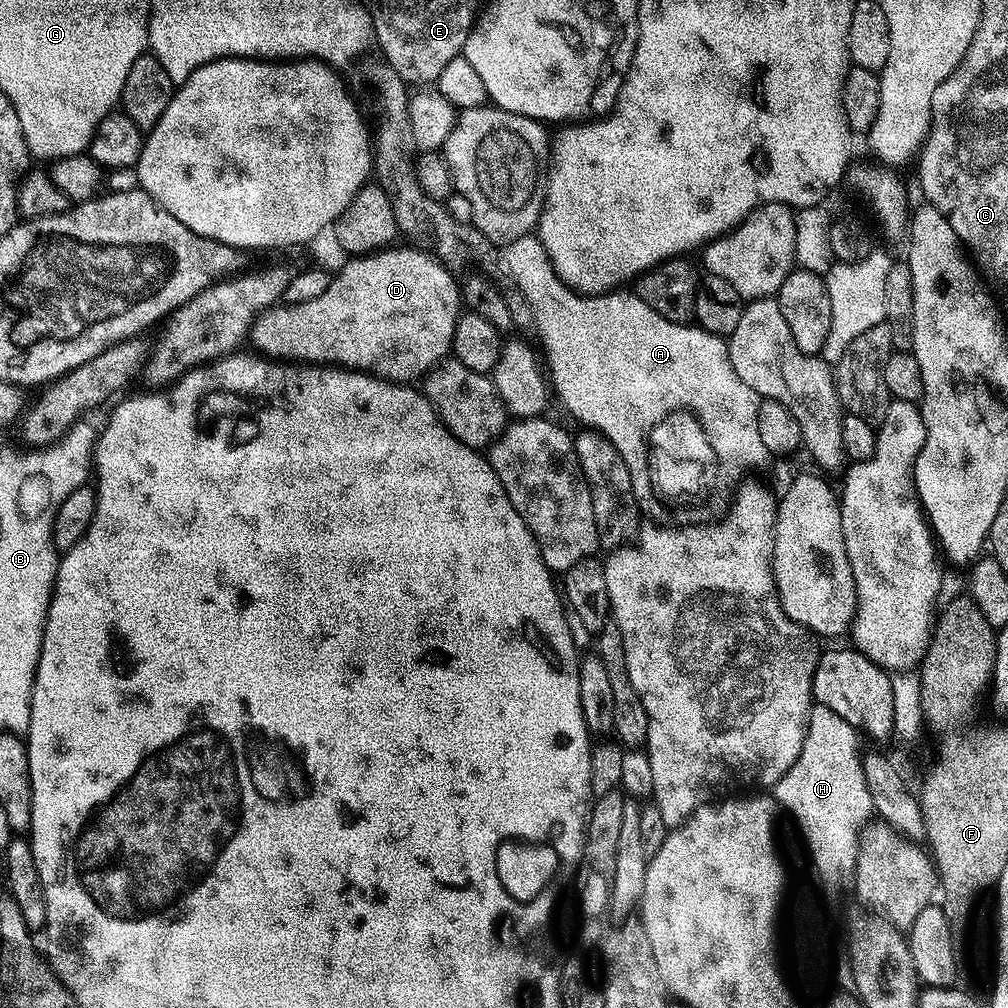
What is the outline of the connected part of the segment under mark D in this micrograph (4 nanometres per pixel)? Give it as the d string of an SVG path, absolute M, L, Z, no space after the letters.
M389 246L375 254L355 257L351 262L348 262L352 264L345 266L344 272L340 272L334 278L329 279L326 291L310 302L276 306L257 316L254 325L255 351L260 354L271 354L273 357L281 358L286 362L342 362L343 367L349 370L367 370L373 376L391 378L396 382L412 382L415 376L417 378L427 376L450 352L450 345L454 338L454 330L458 319L458 311L456 312L456 304L458 308L458 280L457 277L451 276L452 272L435 255L423 256L419 252L421 249L416 246L410 246L412 248L396 247Z

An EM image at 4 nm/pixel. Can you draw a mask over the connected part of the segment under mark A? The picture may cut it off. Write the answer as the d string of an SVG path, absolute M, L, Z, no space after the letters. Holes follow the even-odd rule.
M529 234L523 236L514 242L503 245L499 251L499 267L502 269L502 272L504 270L505 274L512 279L510 280L511 283L522 292L523 297L526 298L526 302L530 304L530 309L533 311L534 332L540 335L538 344L546 357L546 368L550 373L551 387L554 389L555 395L556 392L560 395L561 401L559 400L559 403L573 421L578 422L578 420L581 420L588 427L585 429L595 430L619 454L619 458L626 464L630 474L631 488L634 490L635 500L640 508L641 515L647 519L648 517L652 518L653 520L651 521L660 522L662 521L661 504L665 504L668 500L680 500L680 505L684 507L680 512L681 521L691 522L696 526L704 526L709 522L719 521L726 505L729 503L730 494L735 493L738 485L747 477L744 475L747 474L748 468L756 468L759 464L764 464L767 460L770 460L770 453L766 450L766 446L762 446L762 438L758 435L758 406L762 398L757 392L750 390L750 386L746 386L746 382L742 382L742 378L738 378L738 374L734 374L734 366L730 366L725 337L715 336L712 332L707 332L706 329L693 326L691 323L675 324L670 322L666 318L662 318L662 314L650 310L650 306L646 306L646 302L642 302L642 298L638 298L628 290L613 290L605 292L602 296L581 296L574 289L567 288L558 278L550 258L542 246L539 235ZM689 405L692 406L690 411L698 414L699 418L699 422L692 424L692 428L696 428L696 440L684 440L684 428L660 428L656 425L663 417L668 416L672 412L684 411ZM692 452L700 452L700 456L704 456L704 452L708 452L708 472L720 472L720 468L725 470L725 490L723 492L712 492L712 496L708 496L708 504L704 504L704 496L696 496L696 492L688 492L688 488L660 488L660 492L656 496L650 483L652 460L660 460L660 456L664 456L664 460L668 460L668 456L676 456L676 460L684 460L684 456L692 456ZM692 504L700 504L700 508L696 508L696 512L687 512L685 508L692 508Z

